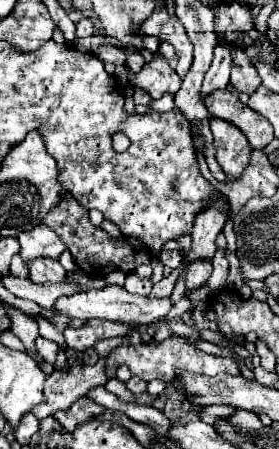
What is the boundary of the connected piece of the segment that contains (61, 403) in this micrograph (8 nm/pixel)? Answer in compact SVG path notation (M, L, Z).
M100 359L92 367L82 367L76 365L70 371L54 371L50 377L46 377L44 385L44 397L46 401L36 405L32 413L38 419L44 419L48 415L54 415L56 411L68 409L78 397L86 395L92 387L106 385L106 375L104 375L104 359Z

